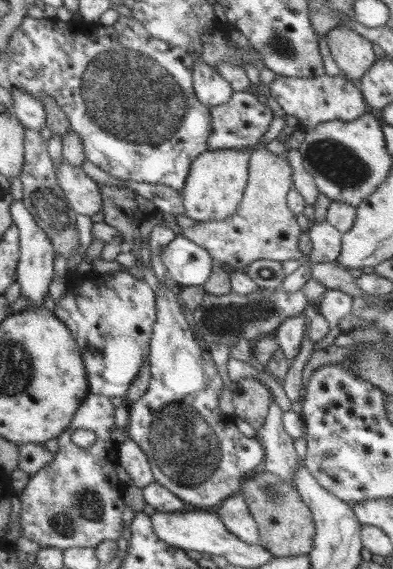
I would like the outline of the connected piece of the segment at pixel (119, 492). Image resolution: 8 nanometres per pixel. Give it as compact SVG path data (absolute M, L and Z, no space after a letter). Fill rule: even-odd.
M87 394L73 415L68 429L59 434L59 451L54 454L53 461L30 477L27 486L21 494L18 493L21 500L20 524L23 537L36 542L41 549L51 547L61 550L76 547L95 549L105 540L115 542L121 538L121 529L128 513L124 503L124 484L115 474L118 446L111 439L111 429L115 429L115 407L111 400L108 397ZM79 429L91 430L97 435L97 440L91 447L81 448L71 441L71 434Z

